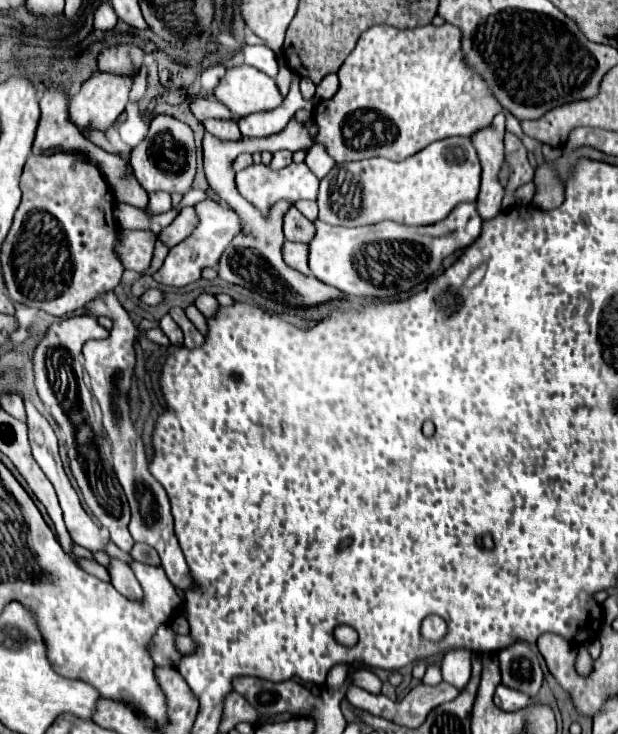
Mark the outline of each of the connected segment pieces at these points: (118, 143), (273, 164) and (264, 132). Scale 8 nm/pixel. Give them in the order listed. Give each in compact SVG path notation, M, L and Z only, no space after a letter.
M110 127L108 131L104 131L104 135L90 135L90 141L96 143L98 147L102 147L104 151L108 153L116 153L116 155L122 155L126 159L126 171L132 173L132 165L130 165L130 147L120 139L118 131L114 127Z
M276 151L268 167L270 167L272 171L280 171L280 169L288 167L290 163L292 163L292 151Z
M296 79L284 103L276 111L266 111L264 115L248 115L244 119L238 119L238 127L244 137L270 137L280 133L296 115L296 111L300 109L312 111L312 107L314 107L314 101L308 101L302 97L298 89L298 79Z

